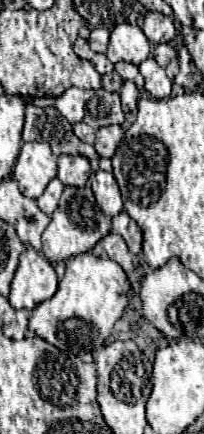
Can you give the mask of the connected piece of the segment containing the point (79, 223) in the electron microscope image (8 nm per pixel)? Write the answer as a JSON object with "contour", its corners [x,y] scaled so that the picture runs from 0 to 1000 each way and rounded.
{"contour":[[[319,431],[289,477],[250,495],[250,514],[211,537],[211,583],[250,606],[319,601],[377,583],[446,578],[456,565],[544,532],[544,509],[475,482],[456,440],[436,431]]]}

